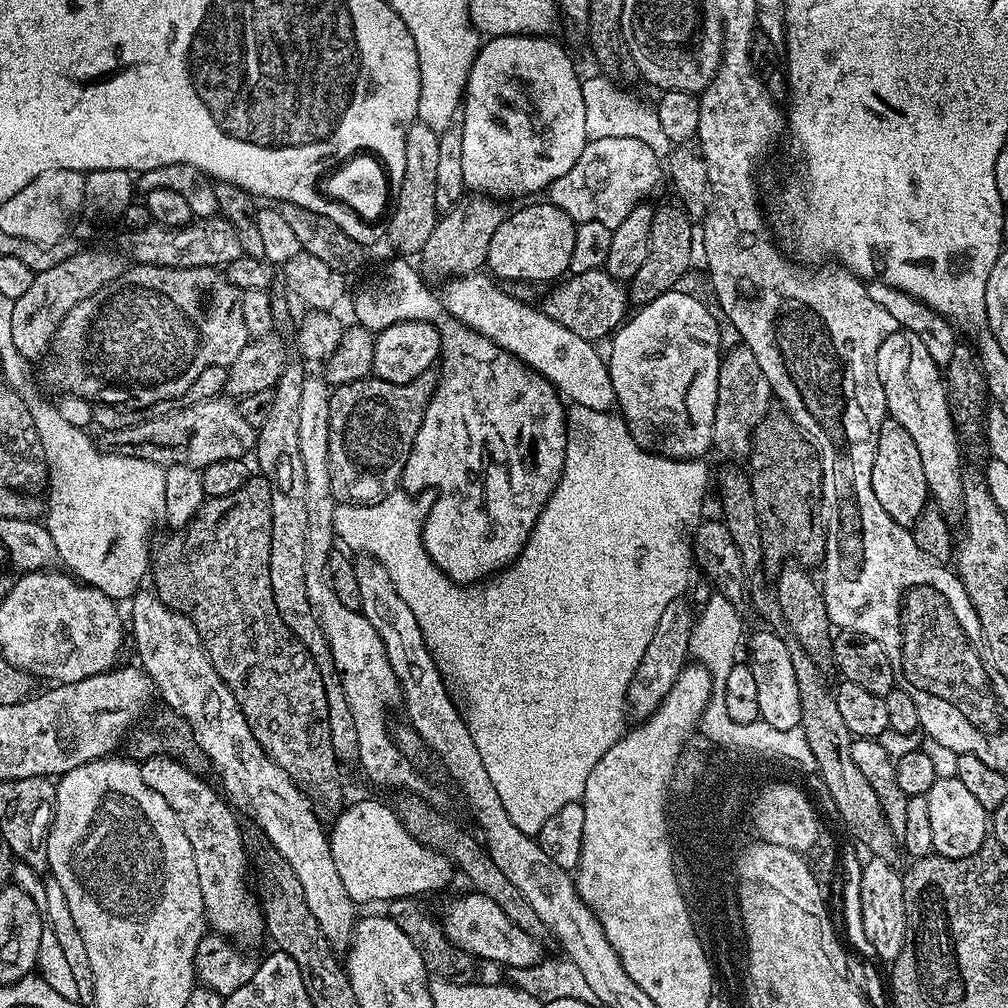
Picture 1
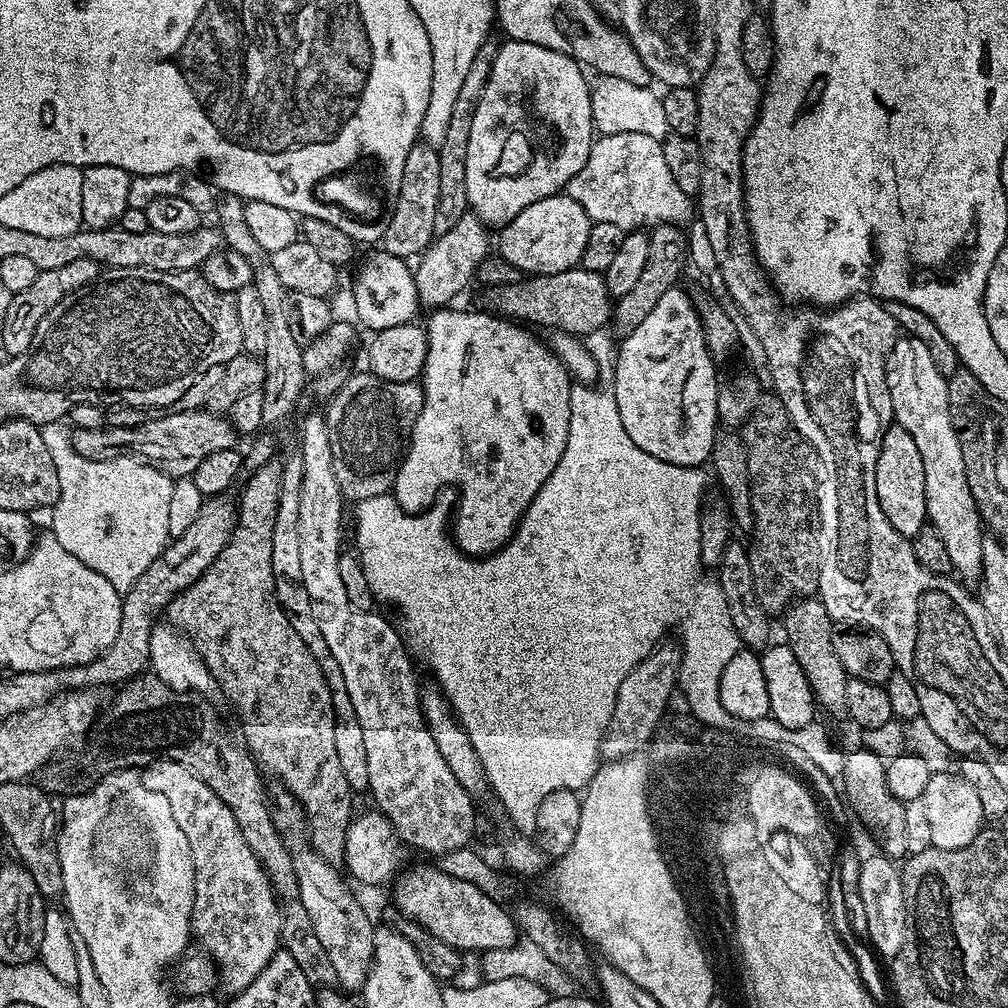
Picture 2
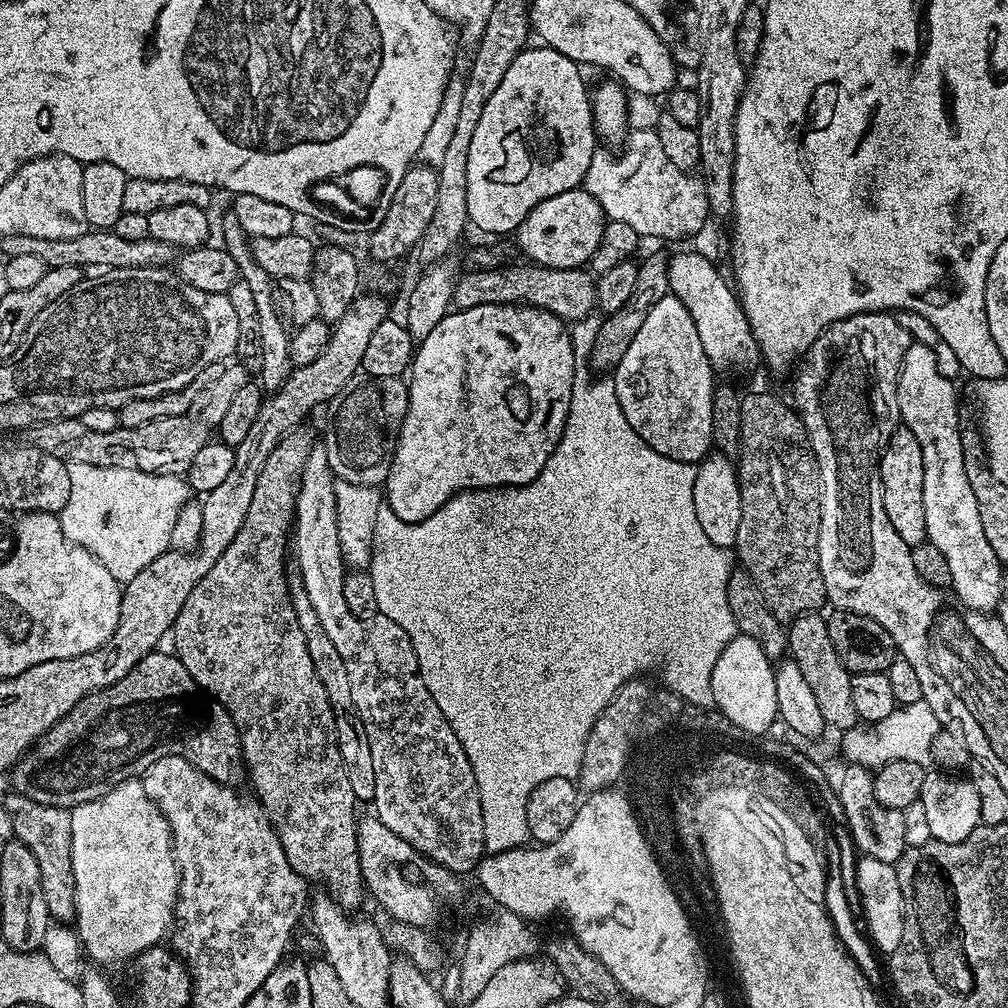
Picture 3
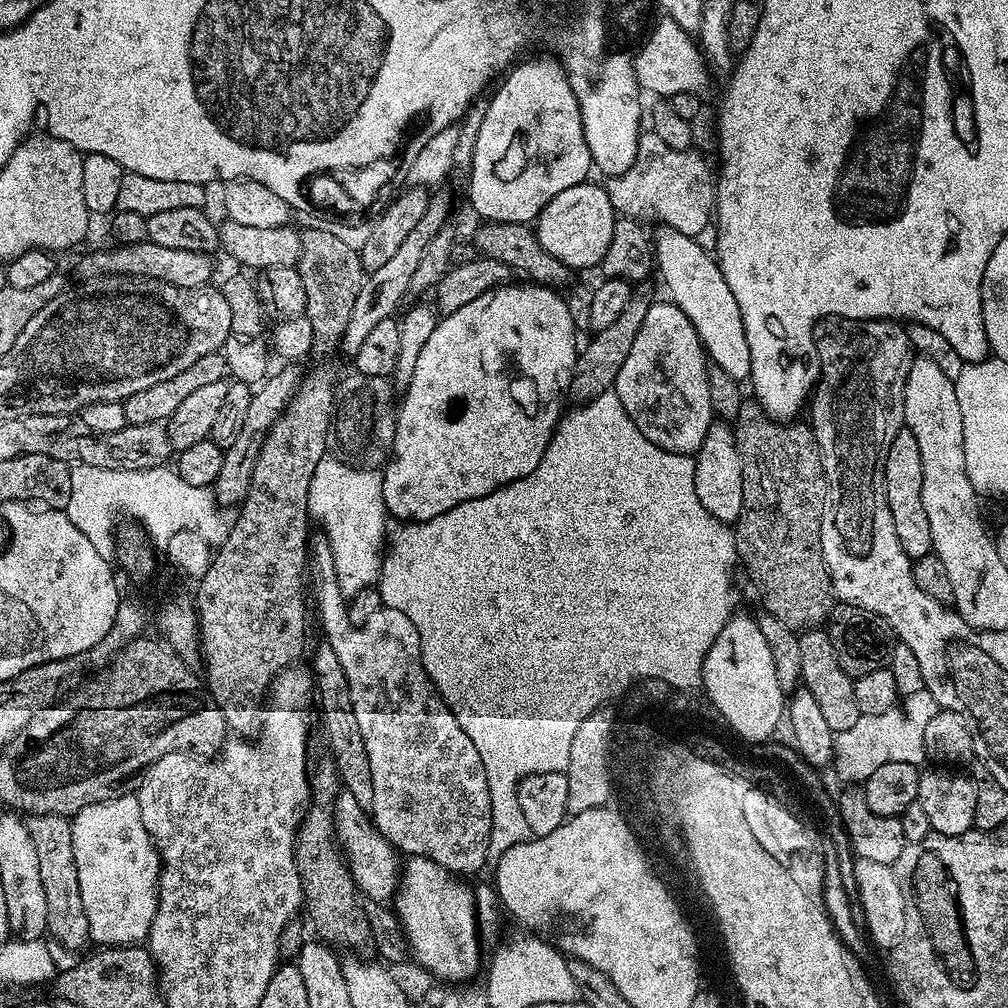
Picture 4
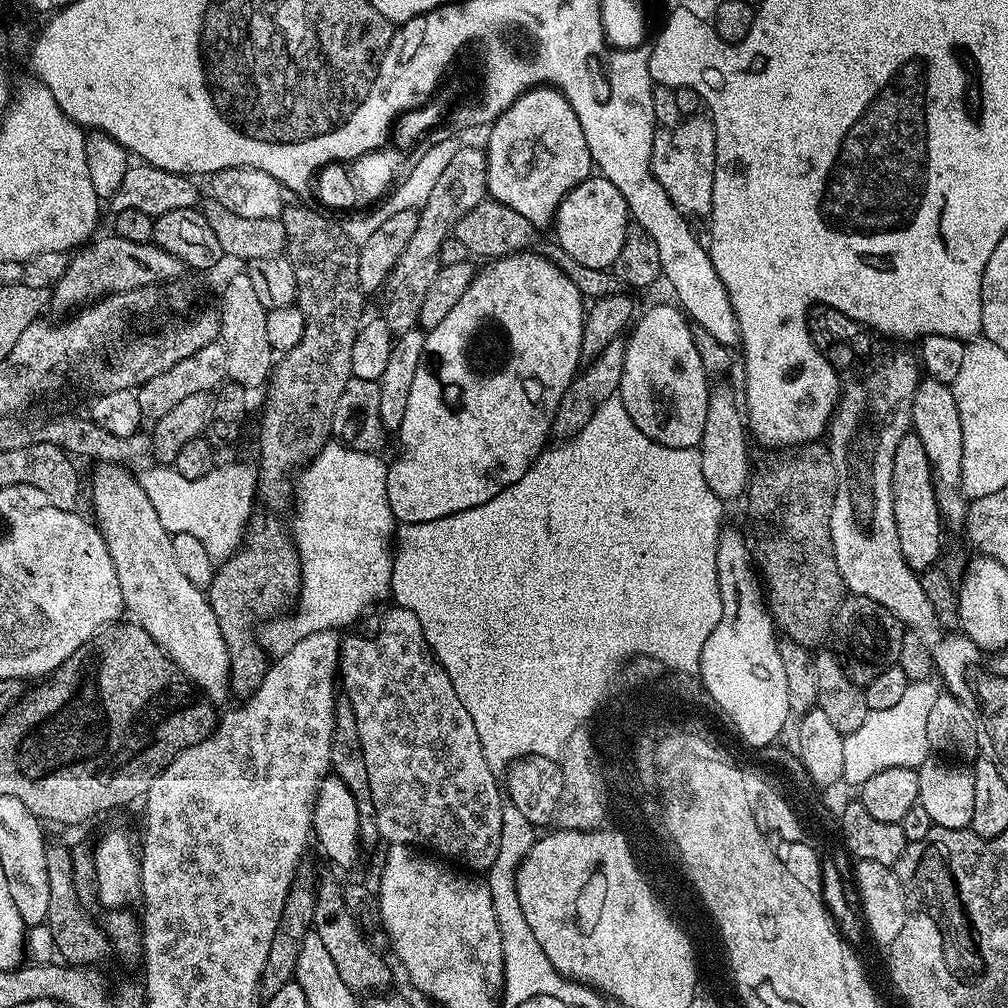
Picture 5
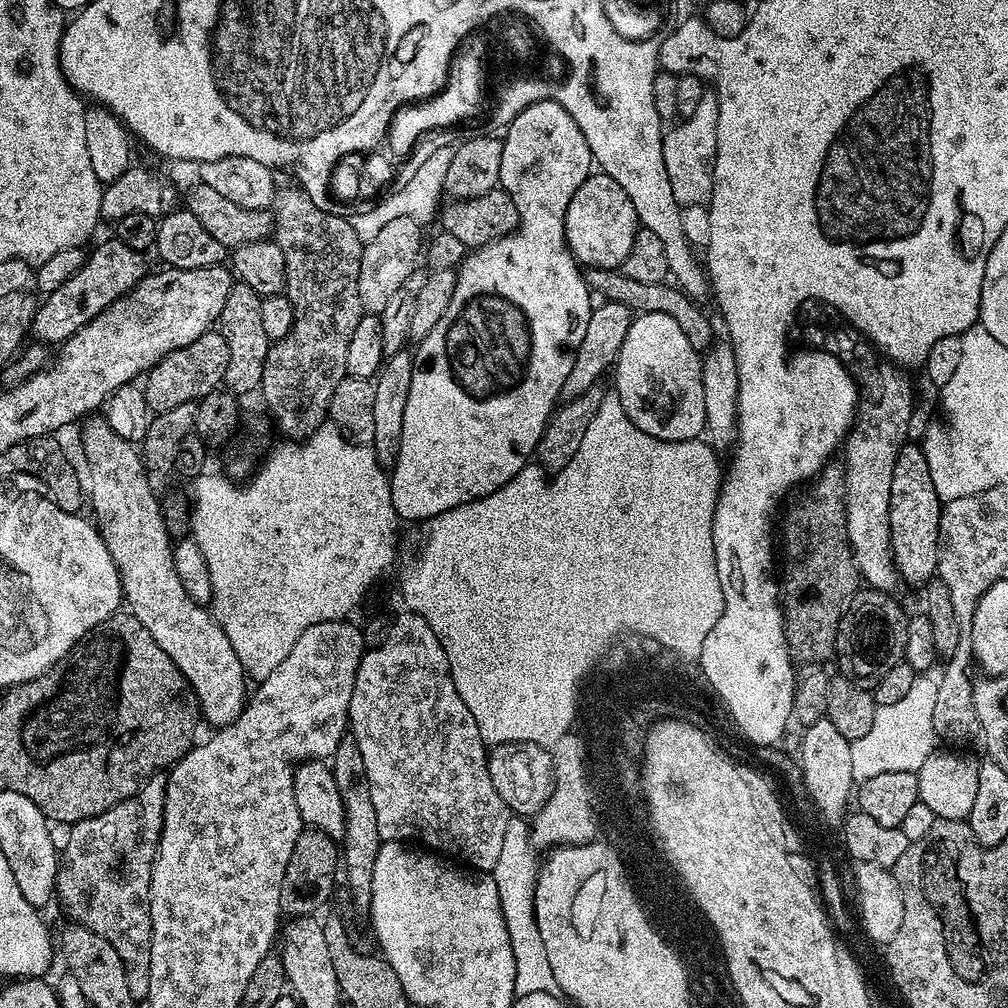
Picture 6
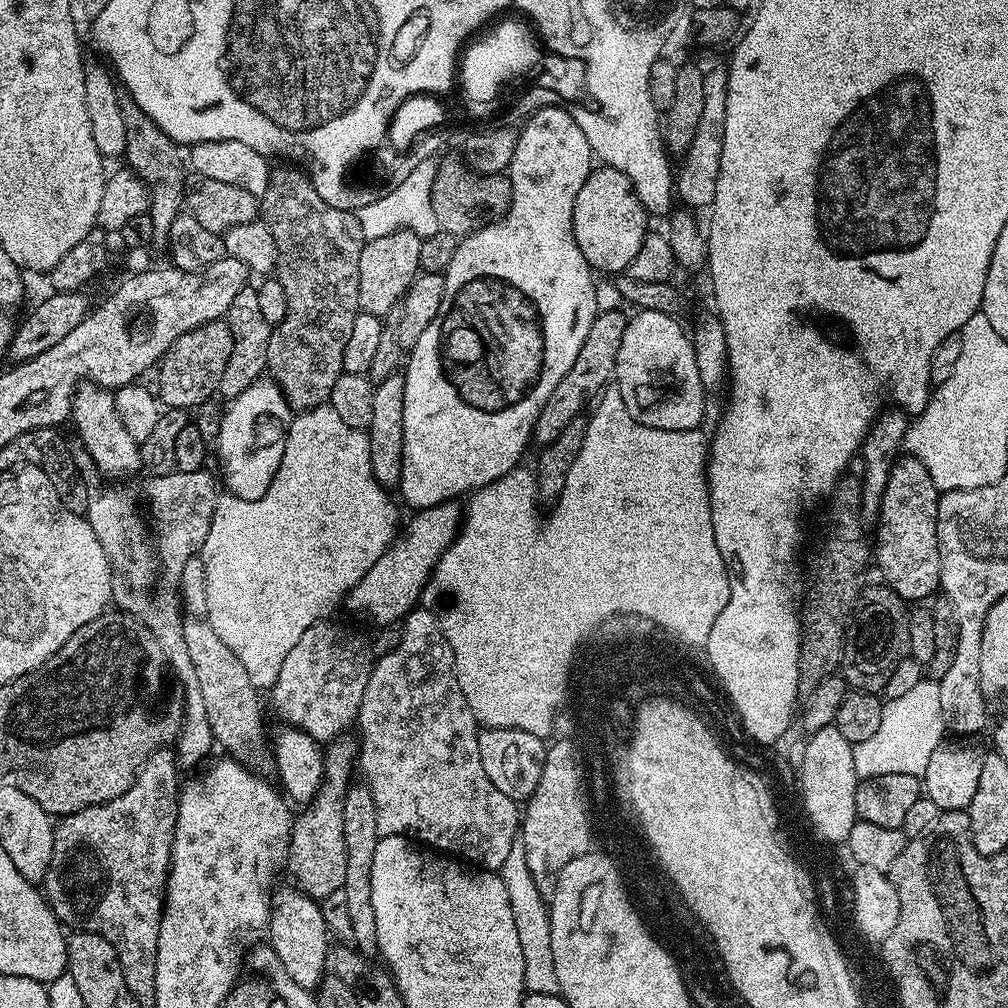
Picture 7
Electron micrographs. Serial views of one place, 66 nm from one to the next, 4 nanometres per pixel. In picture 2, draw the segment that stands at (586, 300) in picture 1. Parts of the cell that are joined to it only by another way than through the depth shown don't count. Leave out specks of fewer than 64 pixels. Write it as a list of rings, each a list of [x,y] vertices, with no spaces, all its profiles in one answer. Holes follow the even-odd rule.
[[[579,266],[562,270],[558,274],[529,275],[513,284],[489,287],[486,294],[493,304],[491,307],[501,317],[527,322],[529,325],[541,324],[544,328],[556,328],[552,330],[577,338],[588,338],[591,332],[598,331],[603,324],[605,327],[613,315],[614,298],[608,292],[603,275]]]

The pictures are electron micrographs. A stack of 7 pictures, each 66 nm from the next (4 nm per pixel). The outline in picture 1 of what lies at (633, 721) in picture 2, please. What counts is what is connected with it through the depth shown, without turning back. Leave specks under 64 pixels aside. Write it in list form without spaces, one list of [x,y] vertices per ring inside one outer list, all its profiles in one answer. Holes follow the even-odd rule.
[[[681,598],[670,602],[666,610],[662,610],[662,618],[658,618],[658,626],[654,626],[654,638],[650,638],[650,646],[646,646],[646,654],[642,654],[640,664],[628,687],[626,697],[630,712],[636,718],[651,716],[661,702],[670,694],[670,686],[678,678],[678,674],[689,663],[692,630],[694,627],[694,608],[687,604],[687,599]]]

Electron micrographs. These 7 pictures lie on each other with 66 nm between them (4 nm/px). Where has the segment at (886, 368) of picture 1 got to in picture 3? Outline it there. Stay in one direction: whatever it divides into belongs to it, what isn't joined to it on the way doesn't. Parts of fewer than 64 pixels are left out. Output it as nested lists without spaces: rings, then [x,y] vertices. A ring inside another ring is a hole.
[[[914,342],[908,347],[896,387],[898,410],[903,427],[908,428],[910,434],[918,438],[918,446],[922,446],[922,506],[926,509],[927,543],[938,546],[938,551],[946,557],[955,599],[965,608],[988,614],[1000,601],[1000,587],[1005,577],[1000,559],[990,550],[990,542],[986,542],[978,502],[966,479],[956,387],[953,381],[938,374],[938,362],[934,362],[934,350],[930,350],[930,346]]]

